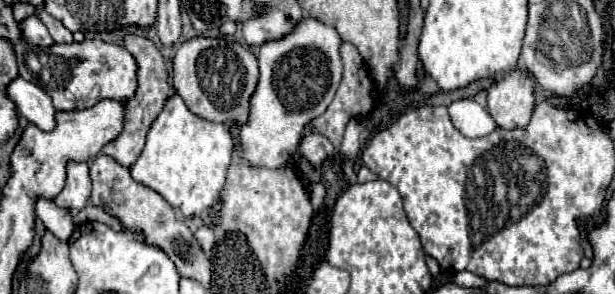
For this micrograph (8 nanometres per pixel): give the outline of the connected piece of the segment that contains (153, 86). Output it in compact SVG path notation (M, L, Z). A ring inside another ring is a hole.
M125 36L123 46L133 54L133 58L135 58L137 64L139 64L139 72L137 72L137 76L139 76L139 88L137 88L137 92L135 92L133 98L129 98L129 100L123 102L125 104L125 128L123 128L119 140L107 144L107 146L101 150L101 154L111 156L111 158L113 158L115 162L119 162L121 166L127 166L127 168L129 168L129 166L135 164L135 160L137 160L139 154L143 152L143 148L145 148L145 136L147 136L151 124L155 122L155 118L157 118L159 112L163 110L165 102L167 102L169 98L173 98L177 92L175 92L175 88L169 84L169 74L167 74L165 60L163 60L161 52L155 48L155 44L153 44L151 40L141 38L141 36Z

